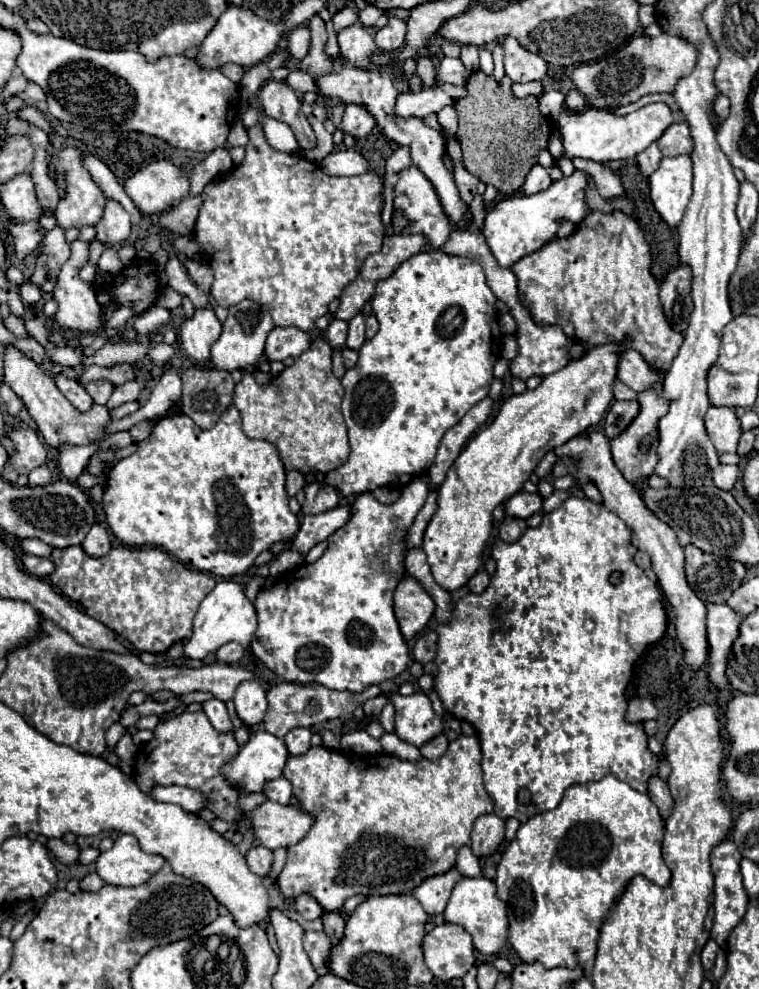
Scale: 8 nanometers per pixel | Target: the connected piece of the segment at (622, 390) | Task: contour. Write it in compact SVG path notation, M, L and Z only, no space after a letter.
M622 381L614 383L614 397L618 401L638 401L638 393L632 391L630 387L626 387Z

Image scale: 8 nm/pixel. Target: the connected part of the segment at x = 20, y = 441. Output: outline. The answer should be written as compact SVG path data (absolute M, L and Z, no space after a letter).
M16 427L10 433L10 439L16 445L16 455L12 455L10 461L12 461L12 465L14 465L14 469L18 473L28 475L32 469L36 469L36 467L46 463L46 447L40 441L36 431Z

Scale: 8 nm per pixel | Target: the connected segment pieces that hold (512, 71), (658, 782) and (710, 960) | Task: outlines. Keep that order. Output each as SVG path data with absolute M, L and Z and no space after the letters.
M504 37L502 49L504 49L504 69L512 81L528 83L528 81L542 81L546 77L548 65L544 63L544 59L520 47L516 39Z
M658 775L650 777L650 781L648 781L648 795L656 803L660 815L666 819L670 815L670 811L672 811L672 797L670 797L666 781L662 781Z
M710 939L704 949L702 949L702 967L704 971L710 971L714 967L714 961L716 961L716 951L718 951L718 945Z

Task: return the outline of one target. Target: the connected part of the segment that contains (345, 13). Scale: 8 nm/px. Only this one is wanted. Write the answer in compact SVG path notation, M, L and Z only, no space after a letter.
M350 3L332 17L332 23L334 23L336 31L340 31L340 27L350 27L356 21L358 21L358 9L354 5L350 5Z

